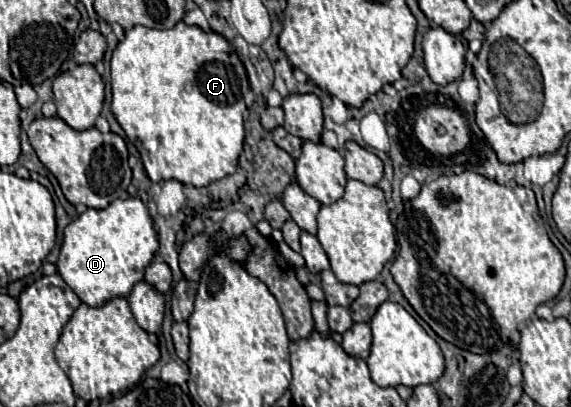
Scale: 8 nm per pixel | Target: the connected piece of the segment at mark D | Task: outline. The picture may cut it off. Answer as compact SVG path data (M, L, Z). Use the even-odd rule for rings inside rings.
M118 198L102 210L88 208L64 230L58 274L88 306L102 306L116 296L128 296L132 286L144 278L146 266L158 250L158 234L146 204L140 198Z

